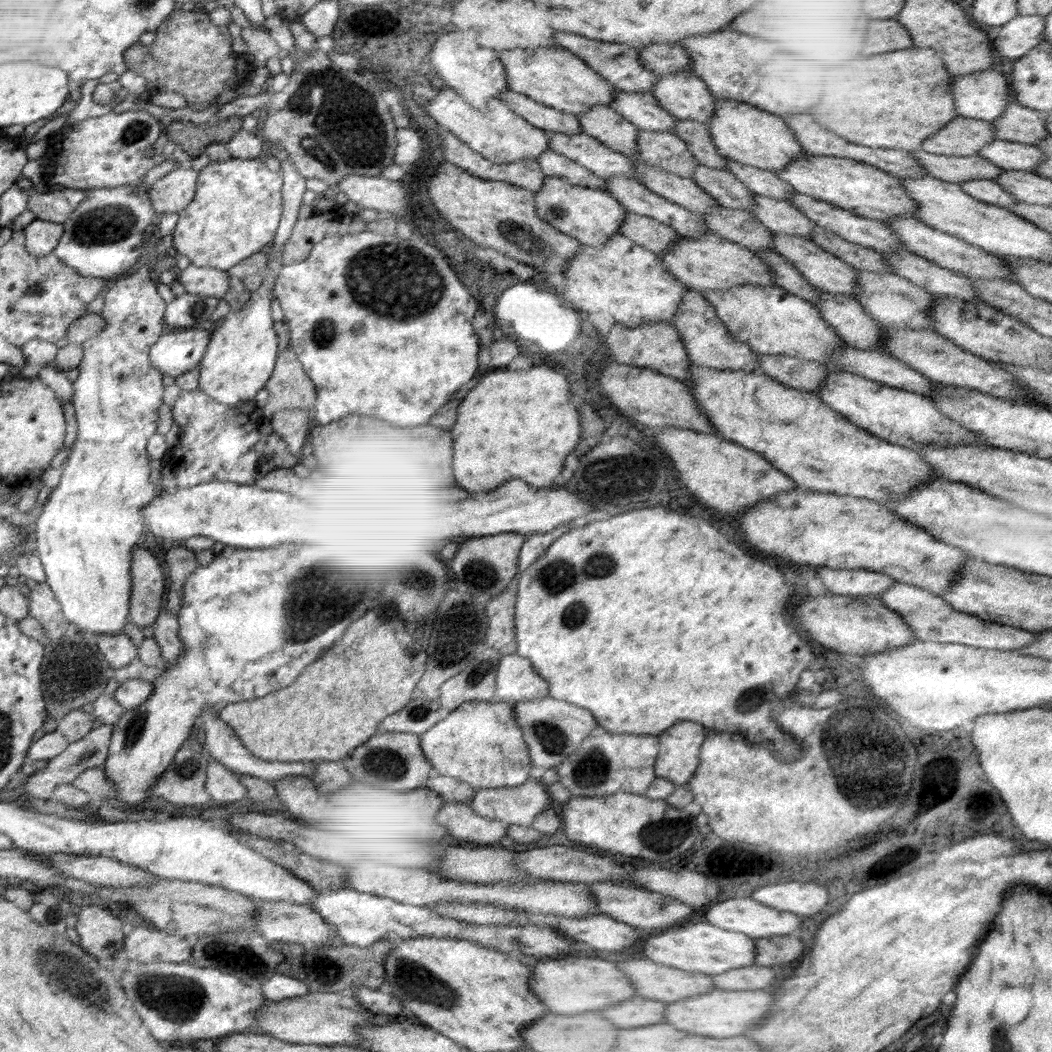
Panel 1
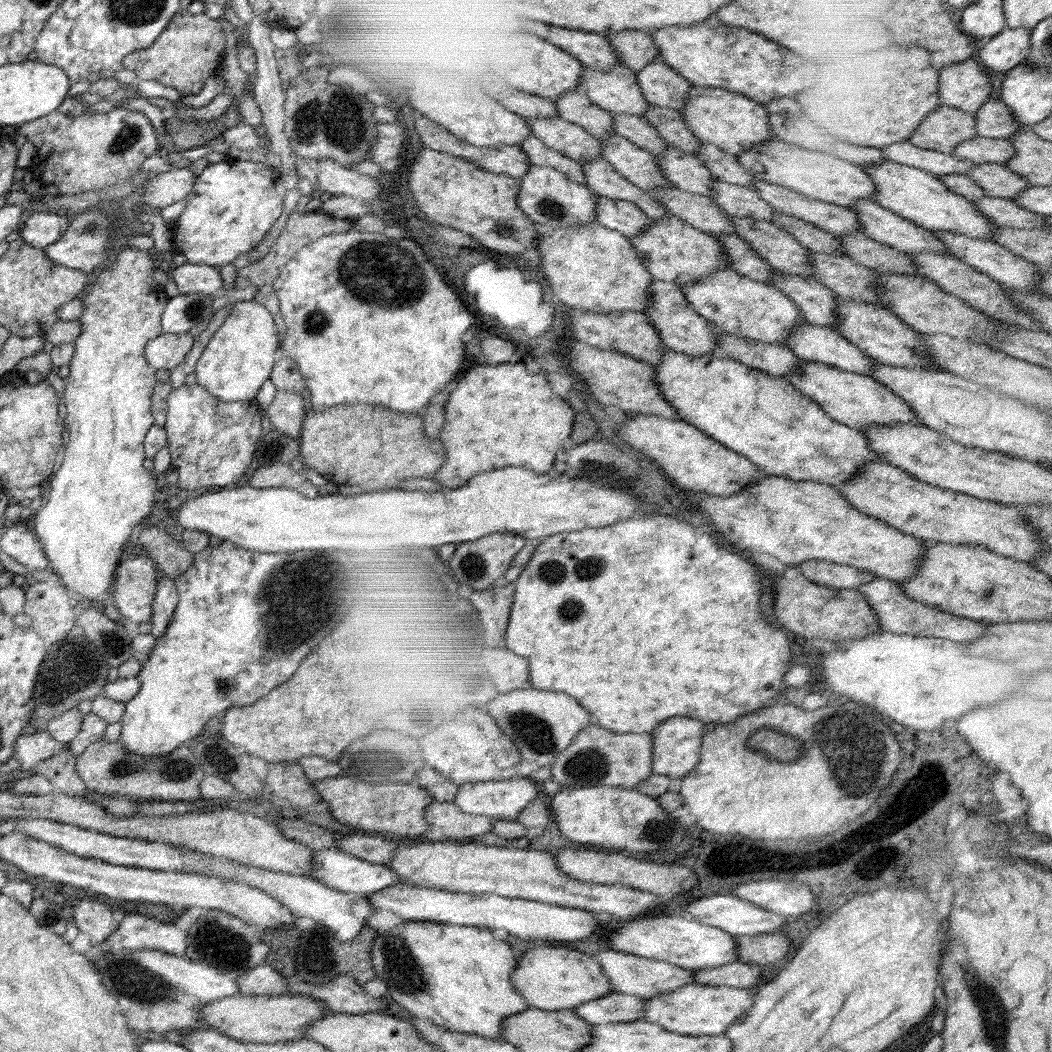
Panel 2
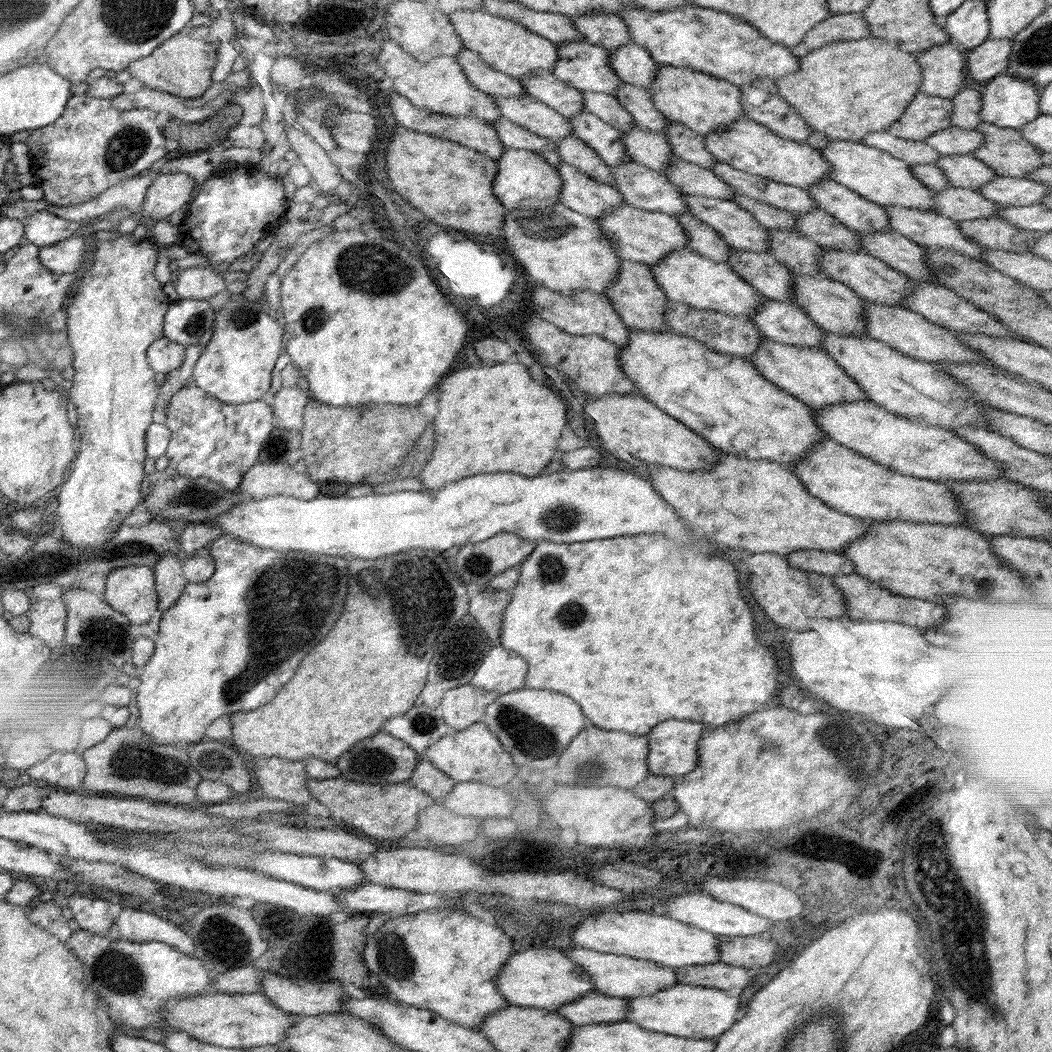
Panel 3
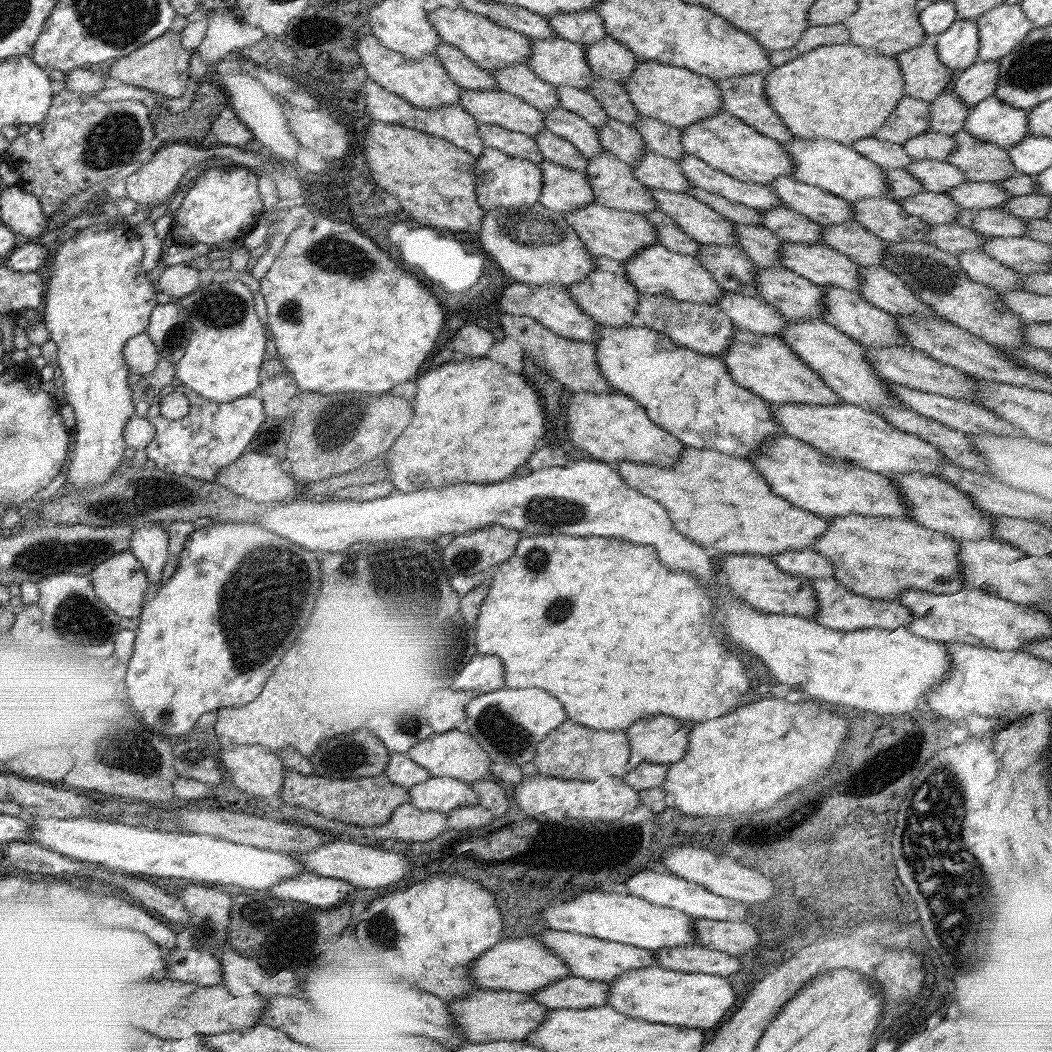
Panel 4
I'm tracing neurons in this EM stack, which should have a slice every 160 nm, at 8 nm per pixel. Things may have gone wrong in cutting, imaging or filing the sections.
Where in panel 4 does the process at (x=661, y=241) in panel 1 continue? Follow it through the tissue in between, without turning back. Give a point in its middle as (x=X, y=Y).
(x=567, y=190)

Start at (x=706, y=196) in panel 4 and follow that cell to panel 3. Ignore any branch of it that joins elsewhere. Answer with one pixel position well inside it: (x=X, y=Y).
(x=773, y=218)

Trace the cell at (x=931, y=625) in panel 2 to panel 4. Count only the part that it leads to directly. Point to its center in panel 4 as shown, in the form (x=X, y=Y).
(x=839, y=609)

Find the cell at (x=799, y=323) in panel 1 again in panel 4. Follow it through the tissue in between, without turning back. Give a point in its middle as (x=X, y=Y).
(x=654, y=270)

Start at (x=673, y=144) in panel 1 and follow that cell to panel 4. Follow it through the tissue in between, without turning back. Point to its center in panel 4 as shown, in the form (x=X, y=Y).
(x=575, y=99)

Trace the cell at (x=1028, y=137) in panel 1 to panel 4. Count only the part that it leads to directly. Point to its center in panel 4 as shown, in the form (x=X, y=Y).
(x=947, y=114)

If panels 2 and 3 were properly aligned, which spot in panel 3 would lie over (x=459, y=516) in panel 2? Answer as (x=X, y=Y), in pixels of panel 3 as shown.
(x=465, y=522)

